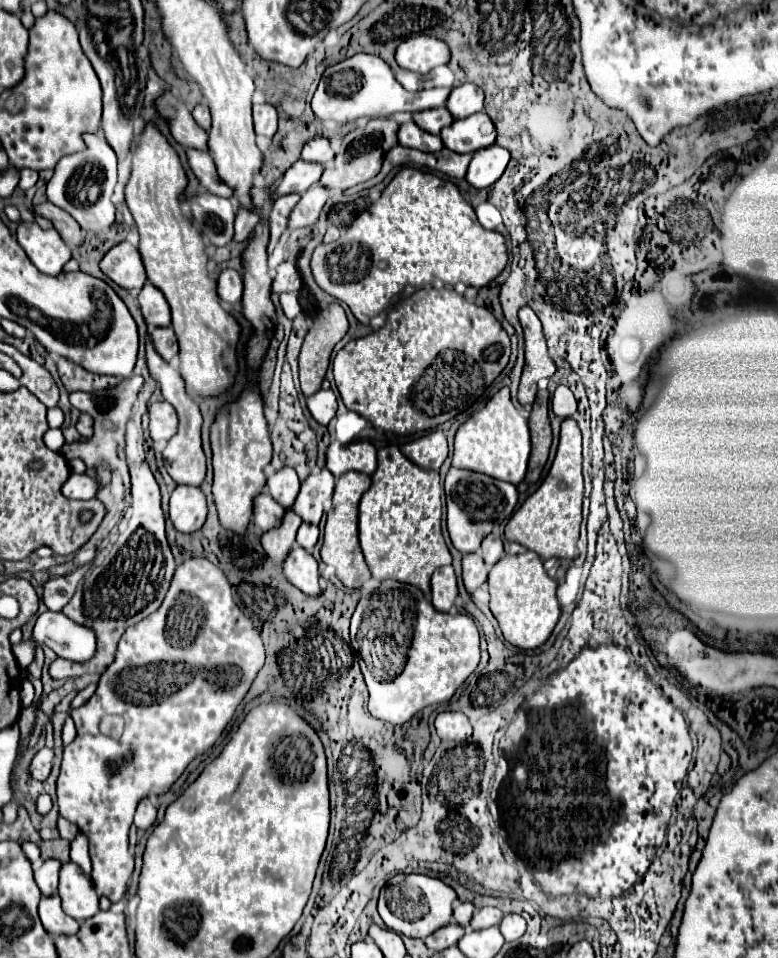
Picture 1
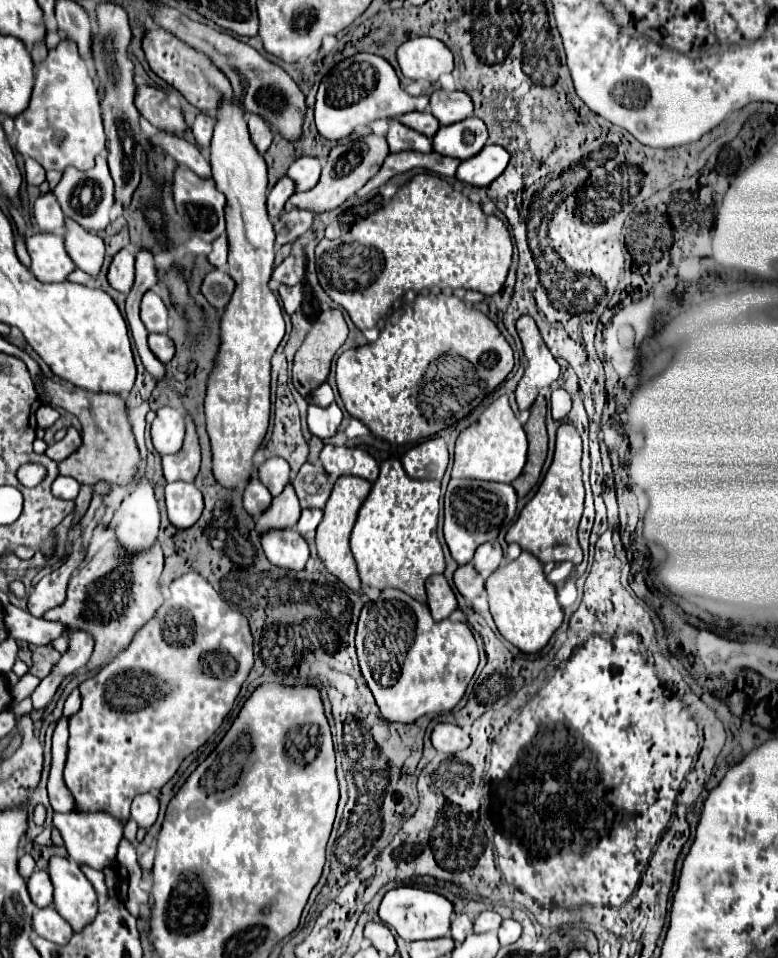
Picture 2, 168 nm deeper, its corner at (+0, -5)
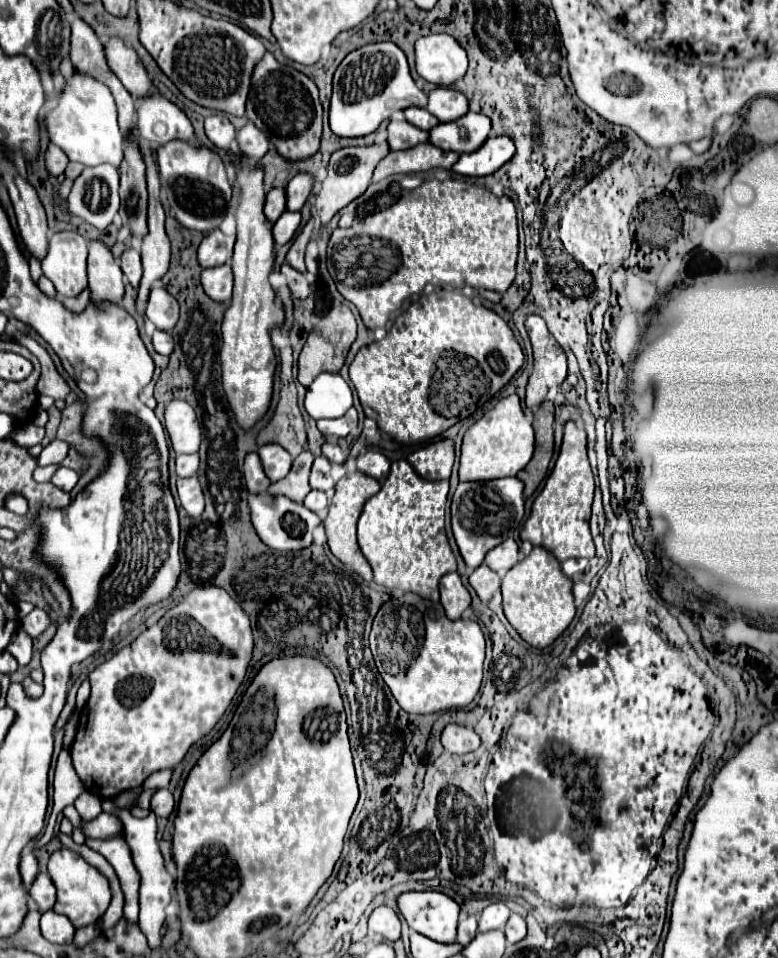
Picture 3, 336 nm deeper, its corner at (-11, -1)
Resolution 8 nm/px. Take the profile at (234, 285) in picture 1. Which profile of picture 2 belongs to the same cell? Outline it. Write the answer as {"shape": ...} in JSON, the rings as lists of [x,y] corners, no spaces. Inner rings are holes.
{"shape":[[[214,269],[210,271],[204,281],[202,281],[202,295],[206,297],[206,301],[210,305],[214,305],[216,309],[224,309],[226,307],[226,301],[230,299],[230,293],[234,289],[234,283],[232,283],[232,277],[226,275],[226,271],[222,269]]]}

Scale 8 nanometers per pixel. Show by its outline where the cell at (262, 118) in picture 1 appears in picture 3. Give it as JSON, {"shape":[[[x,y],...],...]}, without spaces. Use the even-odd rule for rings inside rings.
{"shape":[[[247,123],[241,131],[239,131],[239,149],[243,155],[247,155],[247,159],[255,159],[259,161],[271,147],[271,141],[267,139],[267,135],[263,135],[263,131],[259,131],[253,123]]]}

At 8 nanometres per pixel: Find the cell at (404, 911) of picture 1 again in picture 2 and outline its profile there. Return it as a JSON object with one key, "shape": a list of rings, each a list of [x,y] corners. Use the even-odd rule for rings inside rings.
{"shape":[[[398,887],[384,895],[380,903],[380,919],[392,927],[404,941],[418,939],[438,939],[450,935],[450,915],[452,903],[432,891],[424,891],[418,887]]]}

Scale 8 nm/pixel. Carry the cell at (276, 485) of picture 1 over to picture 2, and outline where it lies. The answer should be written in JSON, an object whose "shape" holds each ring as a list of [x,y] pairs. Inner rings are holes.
{"shape":[[[270,457],[258,465],[258,479],[268,487],[268,491],[276,497],[290,481],[290,467],[280,457]]]}

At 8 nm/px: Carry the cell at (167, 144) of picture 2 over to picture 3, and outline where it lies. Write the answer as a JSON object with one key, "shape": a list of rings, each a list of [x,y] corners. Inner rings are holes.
{"shape":[[[155,95],[143,99],[137,107],[137,115],[141,139],[155,147],[169,143],[171,139],[183,139],[193,147],[203,147],[193,131],[191,121],[167,99],[157,99]]]}

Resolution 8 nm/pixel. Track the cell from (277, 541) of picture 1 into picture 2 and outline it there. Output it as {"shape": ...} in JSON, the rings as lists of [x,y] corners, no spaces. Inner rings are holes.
{"shape":[[[288,483],[284,491],[272,499],[270,507],[258,517],[256,529],[258,533],[264,533],[266,529],[272,529],[272,527],[294,527],[298,517],[300,517],[300,503],[292,483]]]}

